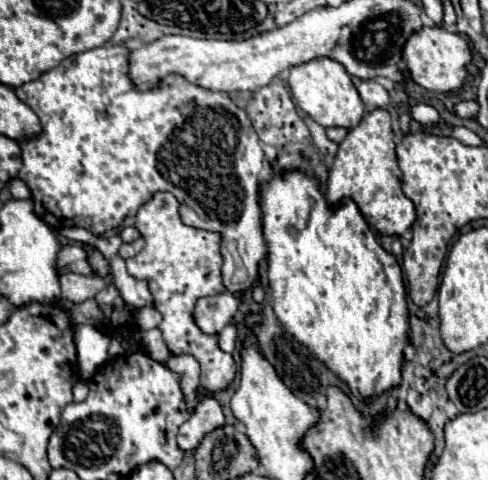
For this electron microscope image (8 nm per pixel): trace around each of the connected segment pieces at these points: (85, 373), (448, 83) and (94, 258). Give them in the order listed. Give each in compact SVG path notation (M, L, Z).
M76 325L74 341L78 351L78 367L80 377L88 381L96 371L100 371L108 363L108 345L110 335L92 327L92 325Z
M424 27L420 33L414 33L406 47L404 47L404 61L408 63L410 69L410 77L422 85L428 91L454 91L458 87L462 87L462 83L468 77L468 65L472 61L472 53L470 53L470 43L466 37L456 35L456 33L448 33L444 27Z
M94 251L94 253L90 253L90 265L92 265L92 269L94 269L94 273L96 275L106 275L108 271L110 271L110 265L108 265L108 261L102 257L102 253L100 251Z

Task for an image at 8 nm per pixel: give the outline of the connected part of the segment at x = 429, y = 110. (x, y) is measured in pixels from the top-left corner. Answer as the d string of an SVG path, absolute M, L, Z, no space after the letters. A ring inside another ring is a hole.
M424 103L414 105L414 107L410 109L410 113L412 113L412 117L414 117L418 123L422 123L422 125L438 123L438 111L436 111L434 107L430 107L430 105L424 105Z

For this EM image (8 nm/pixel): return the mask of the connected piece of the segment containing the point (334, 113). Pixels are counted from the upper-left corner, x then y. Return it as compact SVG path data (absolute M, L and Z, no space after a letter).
M316 57L312 61L294 65L288 75L292 97L298 107L308 113L322 127L356 127L364 115L364 103L346 73L346 69L328 57Z

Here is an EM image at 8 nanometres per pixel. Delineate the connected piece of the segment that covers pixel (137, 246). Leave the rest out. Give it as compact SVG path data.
M140 237L140 239L136 239L134 243L124 243L122 247L120 247L120 255L124 257L124 259L128 259L128 257L134 257L140 249L144 247L144 239Z

